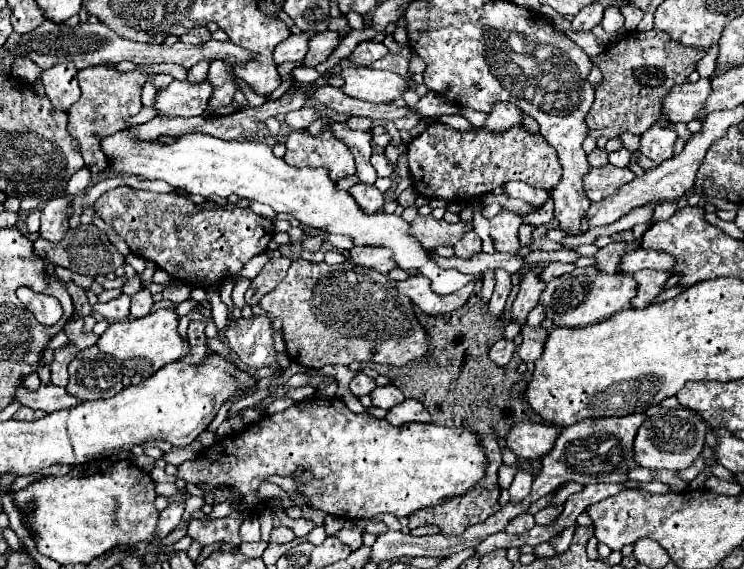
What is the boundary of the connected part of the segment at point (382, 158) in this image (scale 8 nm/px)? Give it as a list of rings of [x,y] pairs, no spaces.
[[[375,152],[371,156],[371,164],[373,164],[373,168],[377,170],[379,176],[391,176],[393,170],[395,170],[395,166],[389,162],[389,158],[383,152]]]

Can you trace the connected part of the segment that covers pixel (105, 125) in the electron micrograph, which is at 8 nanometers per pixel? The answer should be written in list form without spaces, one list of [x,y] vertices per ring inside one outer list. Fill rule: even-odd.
[[[99,64],[89,66],[85,70],[79,70],[79,86],[81,86],[81,98],[67,110],[67,132],[77,138],[81,144],[83,160],[89,166],[93,174],[107,168],[107,160],[103,158],[103,152],[99,150],[99,138],[105,138],[105,134],[115,134],[125,128],[127,116],[135,116],[143,104],[141,104],[141,86],[149,78],[141,72],[119,72],[113,64]]]

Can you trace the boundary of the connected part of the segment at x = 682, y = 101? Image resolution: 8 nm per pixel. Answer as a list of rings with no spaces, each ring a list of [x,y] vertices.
[[[701,78],[699,82],[683,82],[675,86],[675,90],[669,90],[669,94],[663,98],[661,106],[661,120],[667,118],[667,122],[691,122],[695,120],[695,114],[703,110],[703,102],[711,94],[711,82],[707,78]]]

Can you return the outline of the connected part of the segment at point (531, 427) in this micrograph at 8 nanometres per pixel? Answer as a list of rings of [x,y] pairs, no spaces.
[[[521,422],[509,430],[505,436],[507,448],[521,460],[537,460],[551,452],[555,446],[555,438],[559,436],[557,426],[537,424],[537,422]]]

